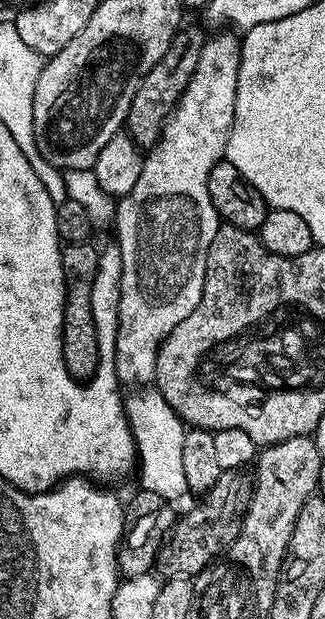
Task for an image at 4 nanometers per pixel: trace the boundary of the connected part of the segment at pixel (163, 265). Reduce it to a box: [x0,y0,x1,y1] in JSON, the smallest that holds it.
[115,36,241,385]

